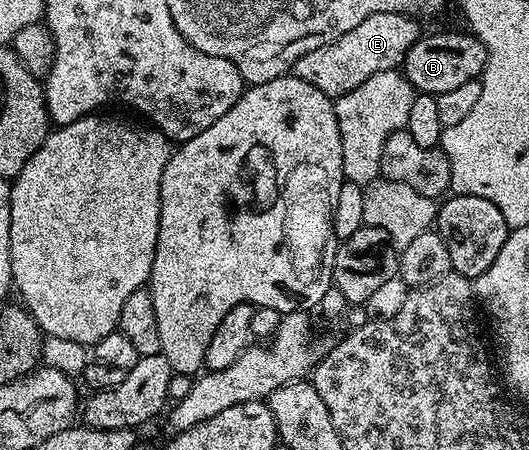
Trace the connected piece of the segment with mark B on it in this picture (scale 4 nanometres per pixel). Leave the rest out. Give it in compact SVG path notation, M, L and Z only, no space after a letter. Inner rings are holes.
M467 31L464 32L440 32L437 36L428 37L425 35L410 46L402 63L402 71L417 93L439 94L446 90L455 90L458 86L462 86L462 82L470 82L484 75L484 67L488 65L486 46L477 36L473 36Z

